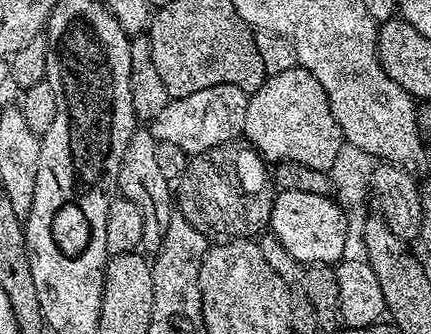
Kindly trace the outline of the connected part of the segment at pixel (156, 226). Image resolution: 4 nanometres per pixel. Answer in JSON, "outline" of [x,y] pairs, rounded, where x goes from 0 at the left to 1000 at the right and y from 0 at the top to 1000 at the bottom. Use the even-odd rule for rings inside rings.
{"outline":[[[323,380],[306,401],[297,437],[288,437],[288,473],[274,512],[274,575],[288,593],[297,593],[297,605],[311,605],[325,623],[327,650],[334,653],[329,743],[339,749],[374,743],[399,644],[399,551],[381,533],[371,494],[362,488],[367,428],[346,380]]]}

